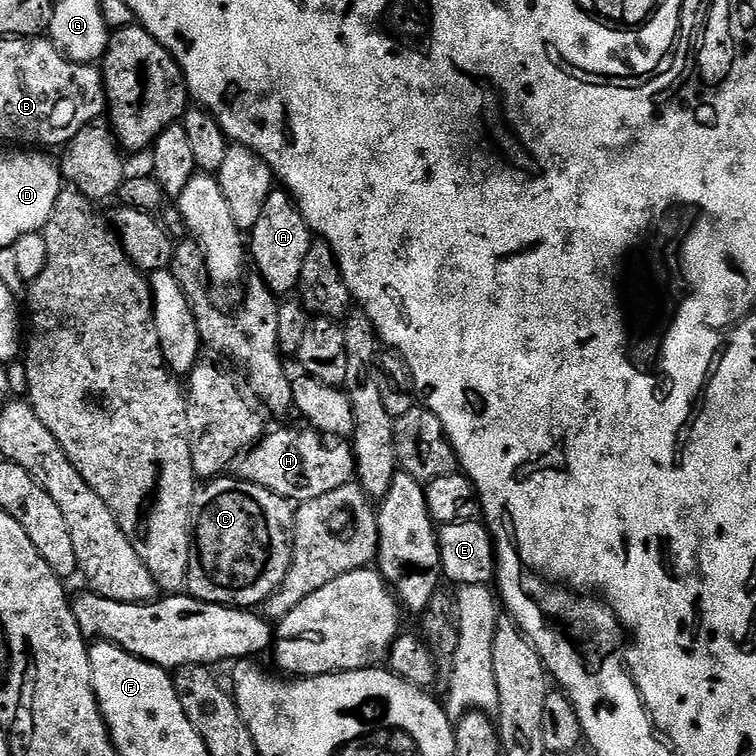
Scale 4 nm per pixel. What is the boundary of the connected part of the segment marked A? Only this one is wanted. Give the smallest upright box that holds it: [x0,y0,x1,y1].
[250,190,314,298]

